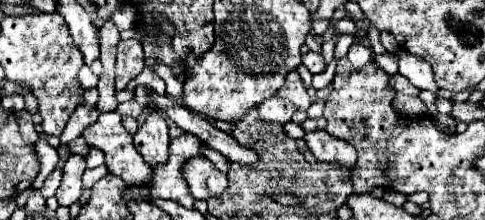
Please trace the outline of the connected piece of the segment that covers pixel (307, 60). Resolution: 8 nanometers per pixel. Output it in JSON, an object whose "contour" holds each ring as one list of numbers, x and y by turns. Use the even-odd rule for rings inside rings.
{"contour":[[316,52,302,54,302,64,304,64,312,74,318,74,318,72,324,70,324,58,322,58,322,54,316,54]]}

